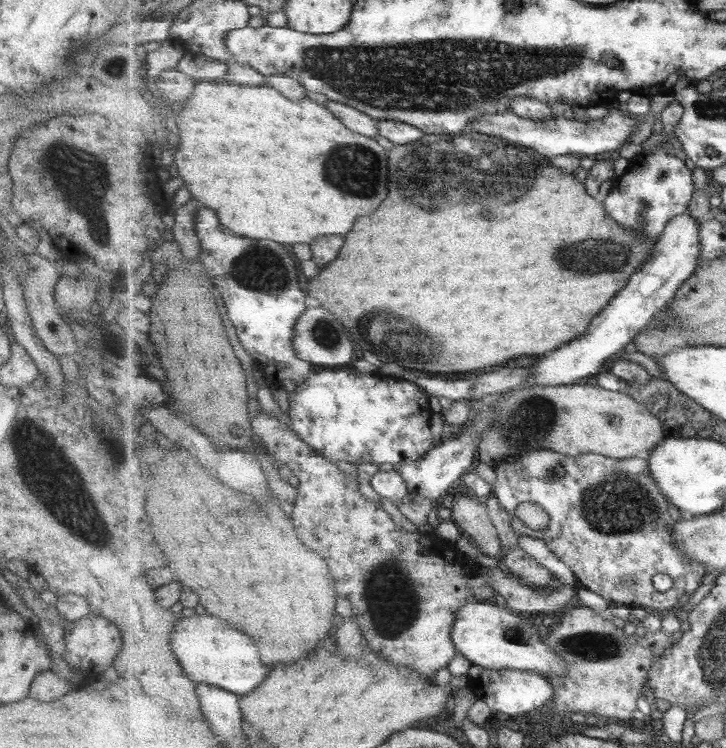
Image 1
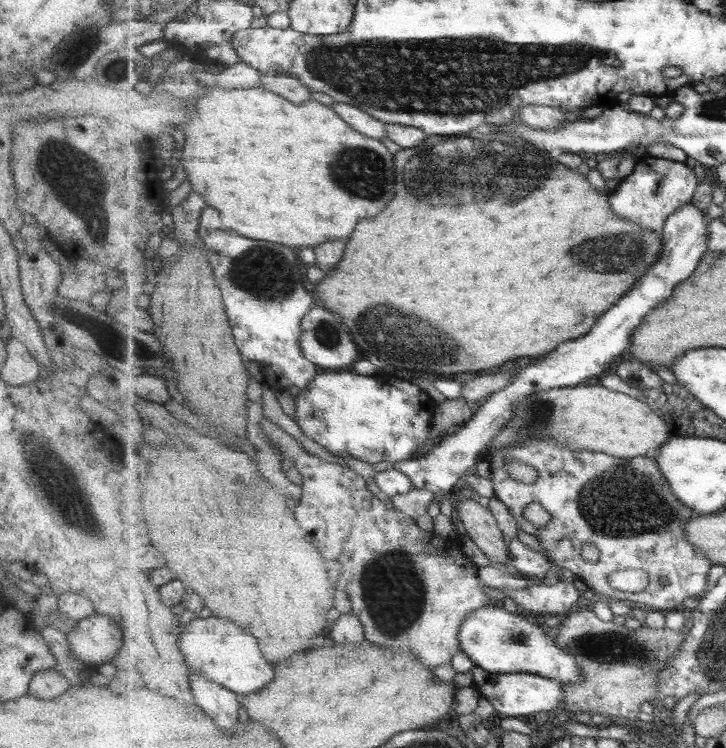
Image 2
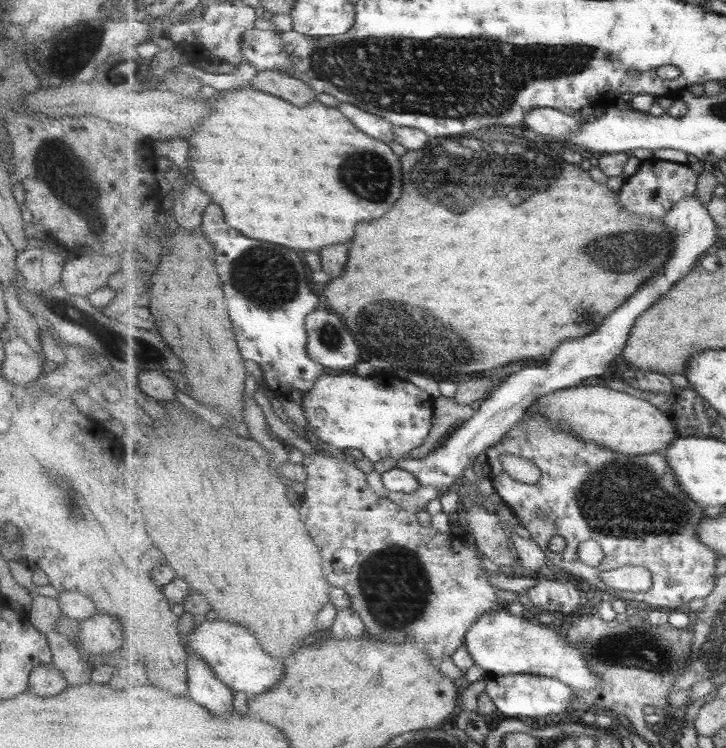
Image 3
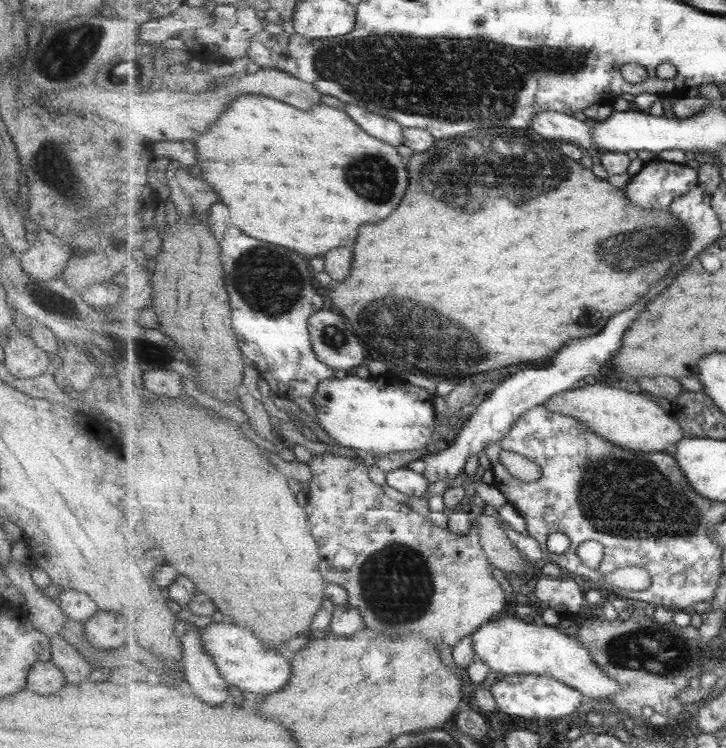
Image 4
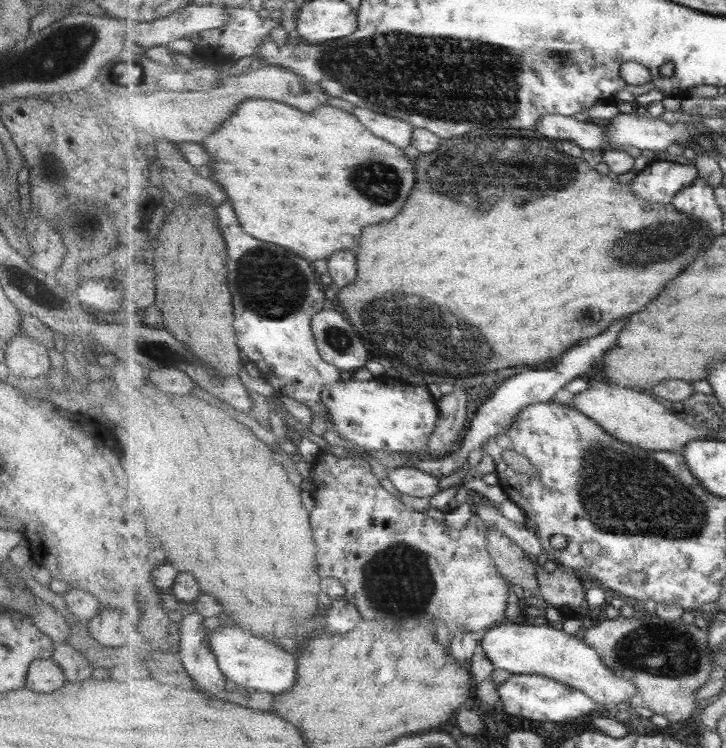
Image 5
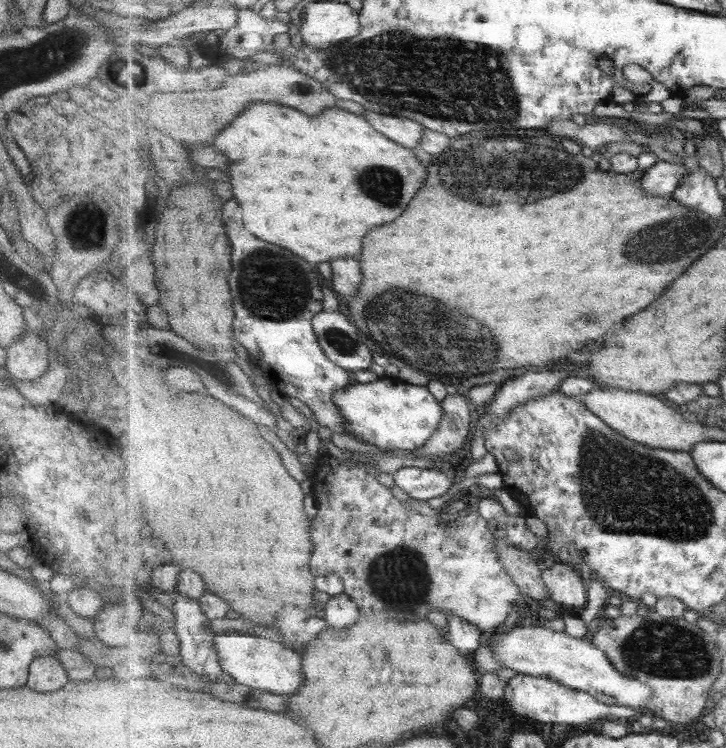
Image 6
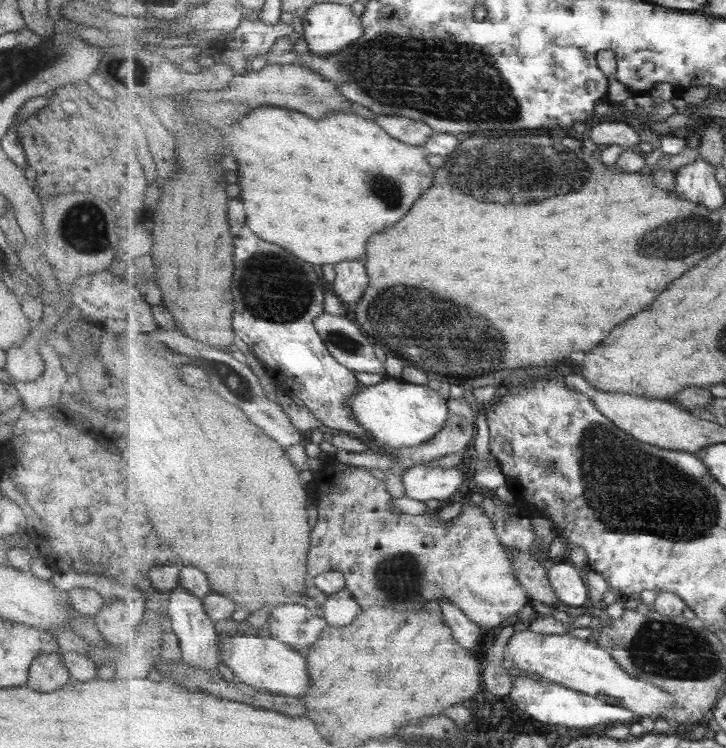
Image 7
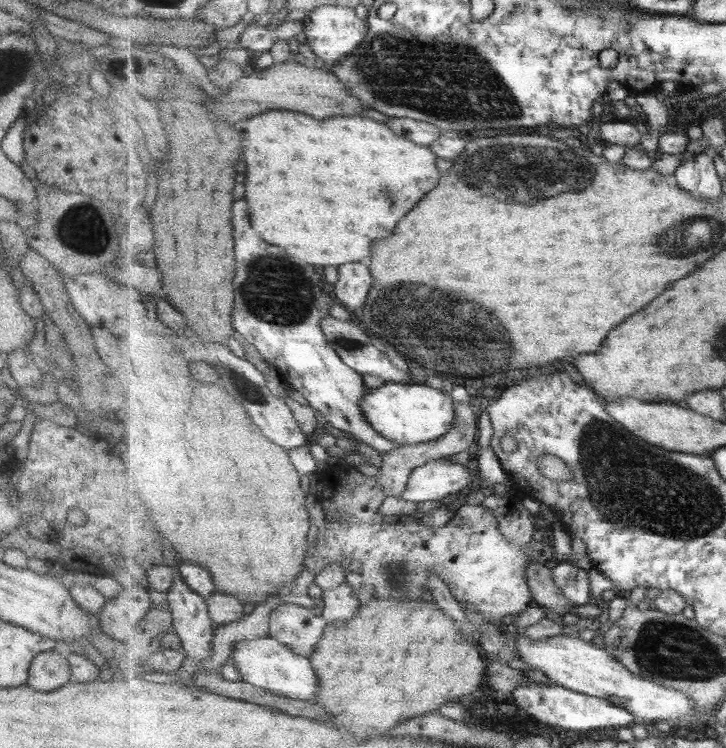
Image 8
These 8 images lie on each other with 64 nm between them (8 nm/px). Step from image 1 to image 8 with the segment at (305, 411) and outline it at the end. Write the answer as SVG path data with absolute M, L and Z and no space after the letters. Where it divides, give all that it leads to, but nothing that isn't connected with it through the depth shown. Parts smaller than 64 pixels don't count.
M385 381L381 386L367 392L367 396L361 400L361 407L369 424L372 424L372 428L375 428L384 438L391 440L397 447L440 440L453 429L453 424L455 424L456 402L453 396L436 387L432 381L424 384Z

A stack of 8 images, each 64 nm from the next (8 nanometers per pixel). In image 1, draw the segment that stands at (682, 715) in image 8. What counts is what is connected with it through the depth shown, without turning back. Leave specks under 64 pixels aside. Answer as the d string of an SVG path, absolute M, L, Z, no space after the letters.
M478 601L459 608L457 620L453 624L452 639L459 654L465 655L473 664L489 670L509 668L551 676L559 676L567 670L567 661L543 640L537 626L520 614L499 608L491 601Z

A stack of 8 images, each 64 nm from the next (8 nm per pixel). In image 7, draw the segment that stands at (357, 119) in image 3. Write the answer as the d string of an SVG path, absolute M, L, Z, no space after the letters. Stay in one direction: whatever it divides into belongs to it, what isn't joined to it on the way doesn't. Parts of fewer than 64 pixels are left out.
M385 114L377 115L375 121L381 125L389 135L413 146L425 148L429 136L433 136L433 127L420 120L405 117L388 117Z

